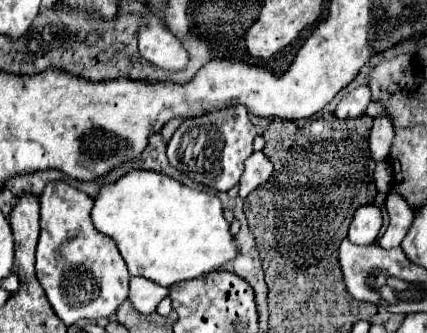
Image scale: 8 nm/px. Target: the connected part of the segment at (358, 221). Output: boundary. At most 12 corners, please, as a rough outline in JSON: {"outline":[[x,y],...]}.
{"outline":[[375,205],[359,207],[349,225],[355,245],[375,243],[383,217]]}

